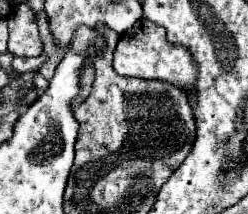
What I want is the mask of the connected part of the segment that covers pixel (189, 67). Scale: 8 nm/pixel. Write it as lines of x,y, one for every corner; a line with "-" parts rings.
146,19
134,23
132,29
122,33
120,43
114,51
114,69
118,75
126,77
140,77
140,79
160,79
168,81
170,85
178,87
186,95
196,93
196,77
198,77
198,63
194,61
192,53
184,45
174,45
166,39
166,29
154,25

